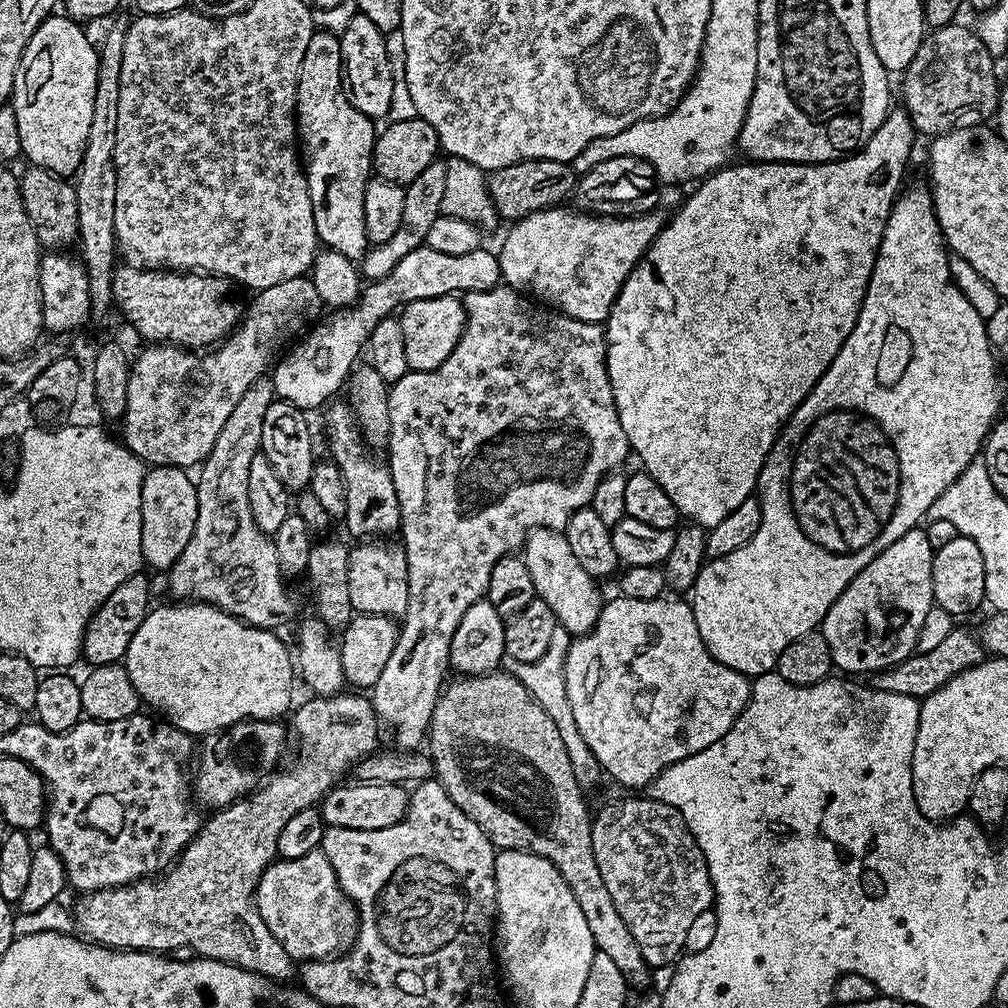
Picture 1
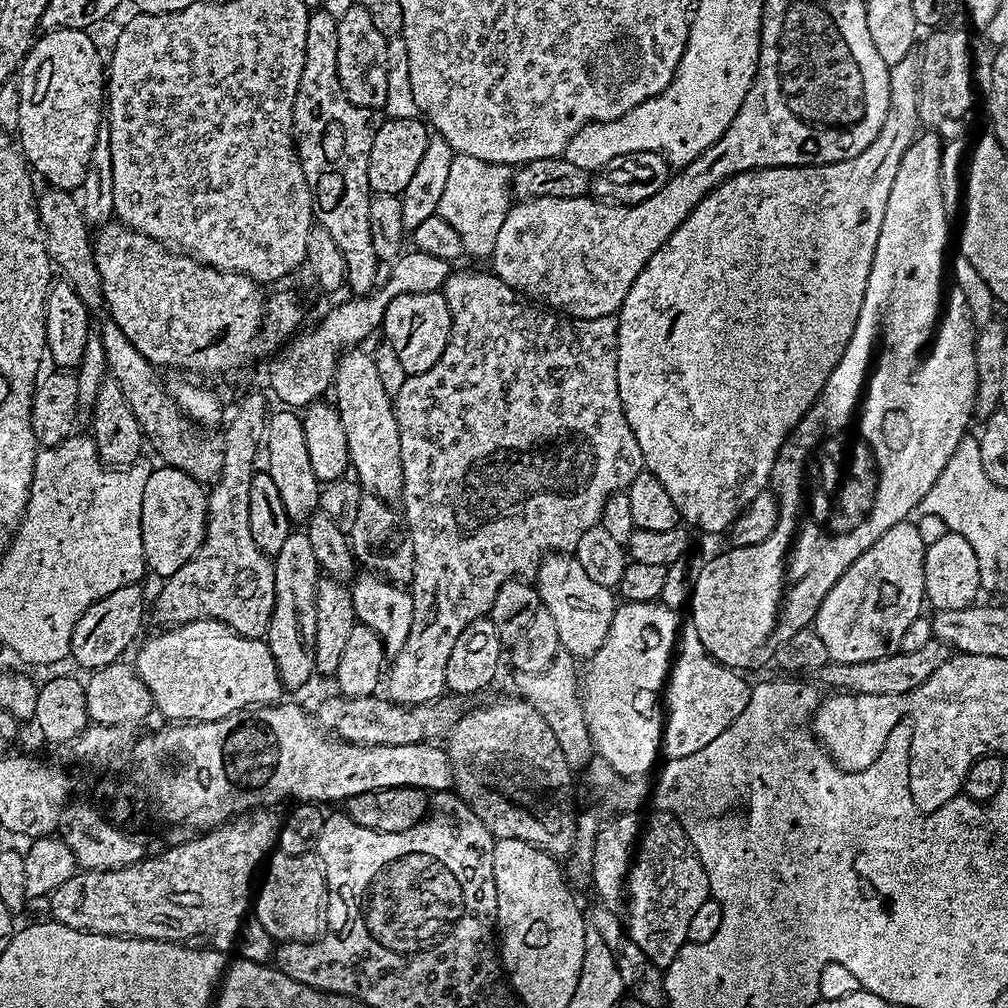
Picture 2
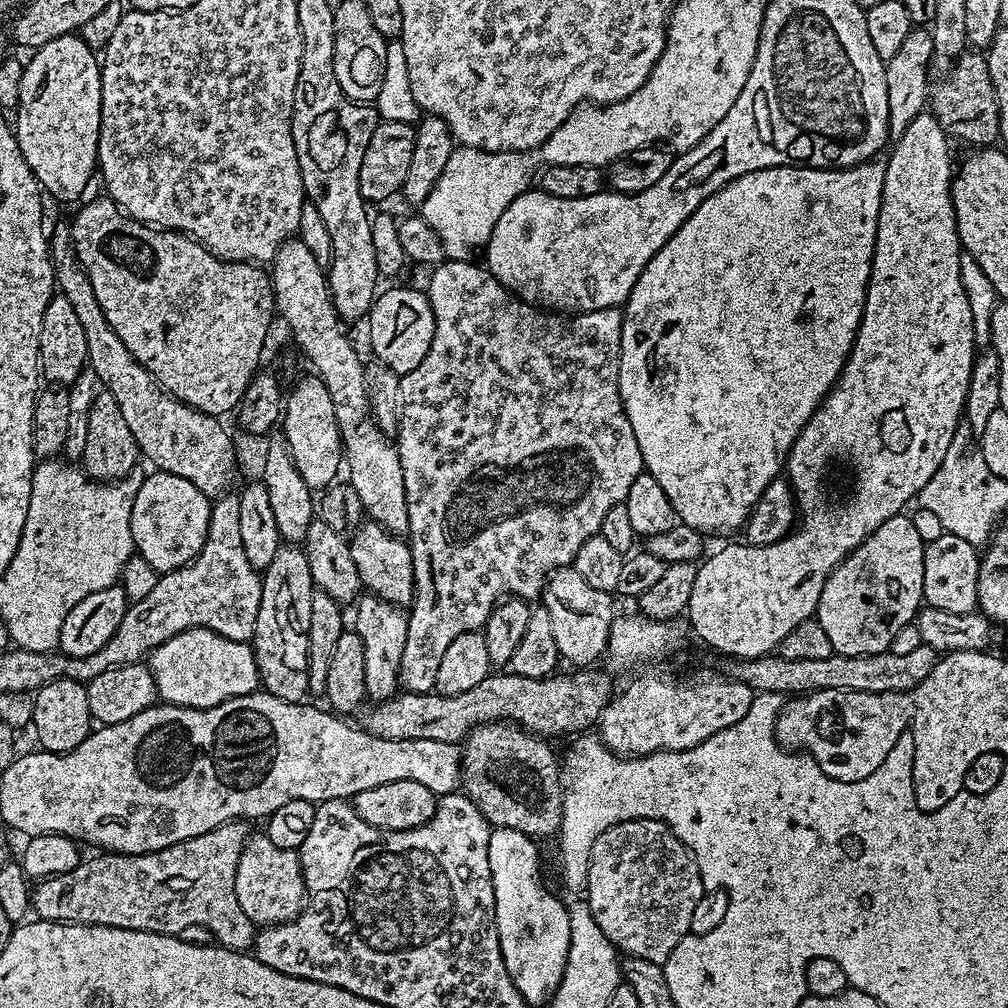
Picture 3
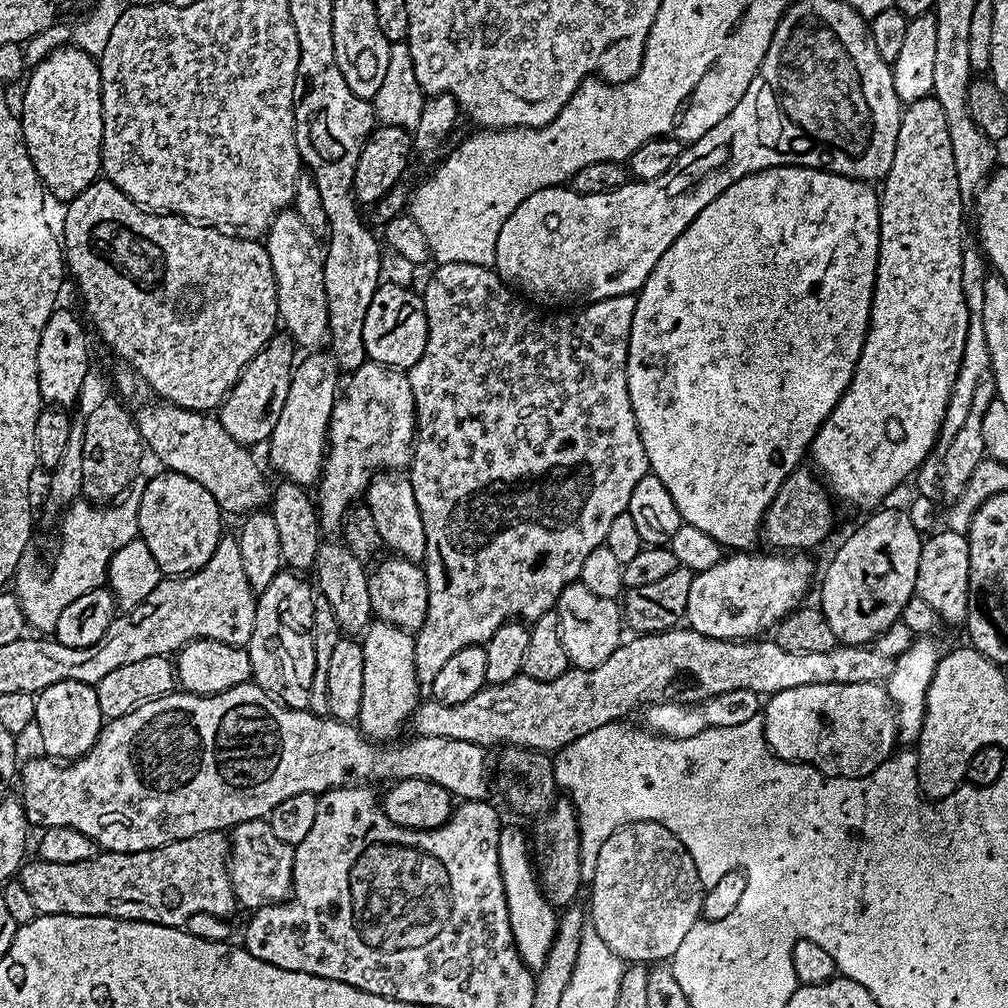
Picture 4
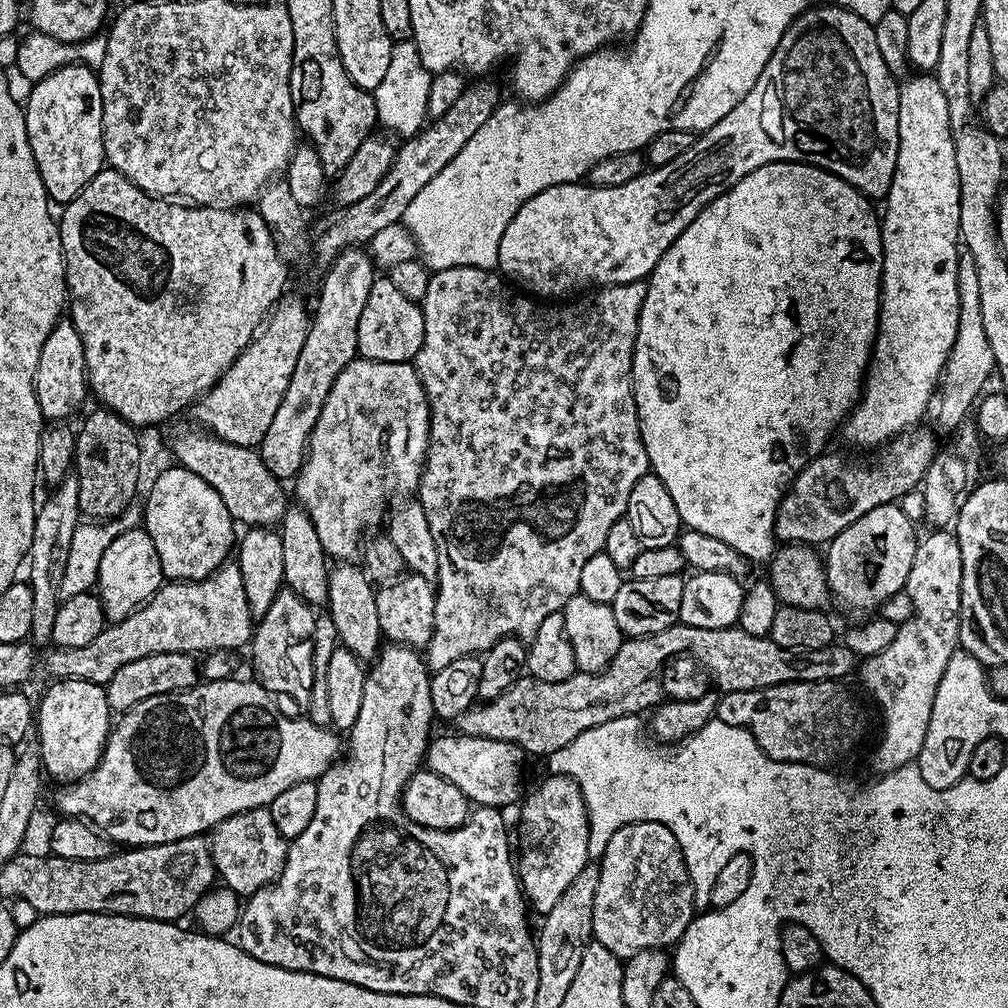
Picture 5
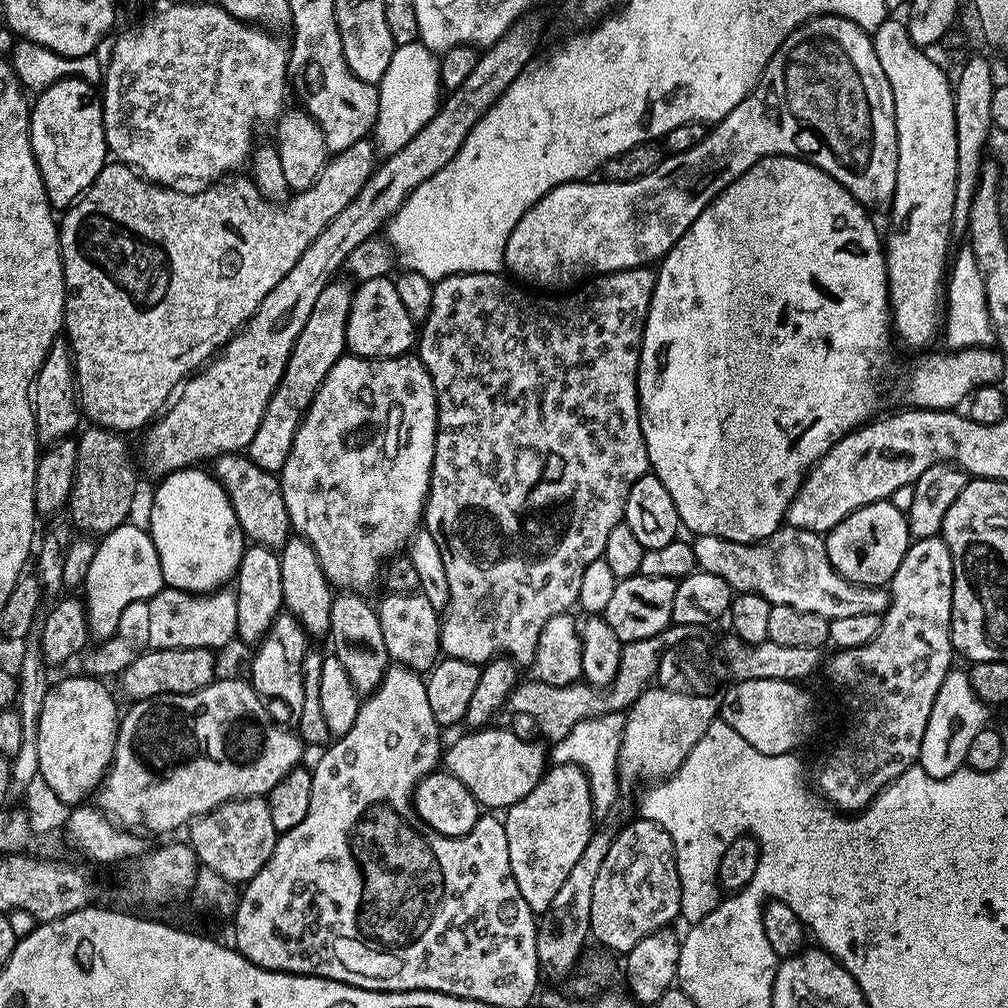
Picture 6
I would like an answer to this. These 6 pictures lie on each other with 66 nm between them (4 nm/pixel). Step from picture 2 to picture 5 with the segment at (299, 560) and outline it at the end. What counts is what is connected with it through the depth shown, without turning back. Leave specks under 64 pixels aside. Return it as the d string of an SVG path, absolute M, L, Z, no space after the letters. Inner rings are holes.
M282 590L271 603L270 610L259 617L250 641L255 679L273 697L279 698L281 708L291 709L296 714L307 713L310 702L316 617L313 605L298 598L298 594Z

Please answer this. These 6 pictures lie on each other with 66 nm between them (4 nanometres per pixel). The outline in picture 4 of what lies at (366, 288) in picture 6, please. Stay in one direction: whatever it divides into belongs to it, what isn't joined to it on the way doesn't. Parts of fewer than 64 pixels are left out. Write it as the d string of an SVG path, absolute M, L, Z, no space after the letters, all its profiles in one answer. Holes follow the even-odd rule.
M381 283L376 288L362 328L365 357L371 363L407 370L416 365L425 353L428 338L425 304L423 297L414 291L411 287L390 283Z

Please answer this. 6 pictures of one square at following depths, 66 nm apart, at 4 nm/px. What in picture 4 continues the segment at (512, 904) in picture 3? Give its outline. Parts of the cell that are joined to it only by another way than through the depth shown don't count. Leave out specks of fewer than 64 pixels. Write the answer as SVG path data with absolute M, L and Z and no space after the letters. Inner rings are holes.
M501 827L498 842L498 862L500 877L504 883L508 917L511 920L512 940L516 943L520 957L527 968L539 970L546 962L546 954L556 937L558 912L553 901L544 897L544 889L540 887L534 867L534 856L530 851L530 840L524 837L520 828Z

